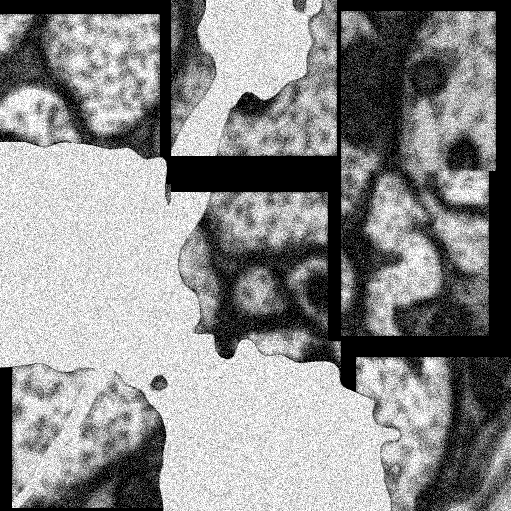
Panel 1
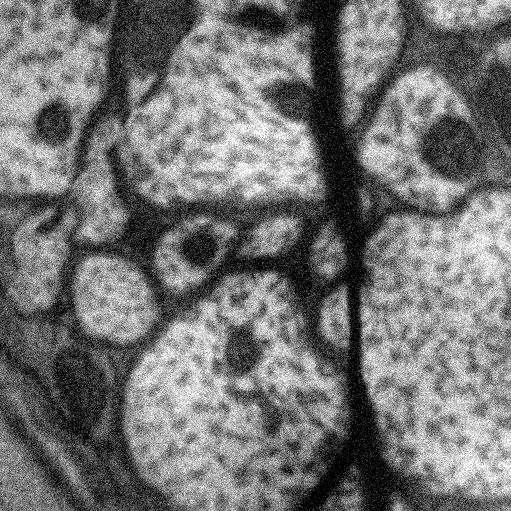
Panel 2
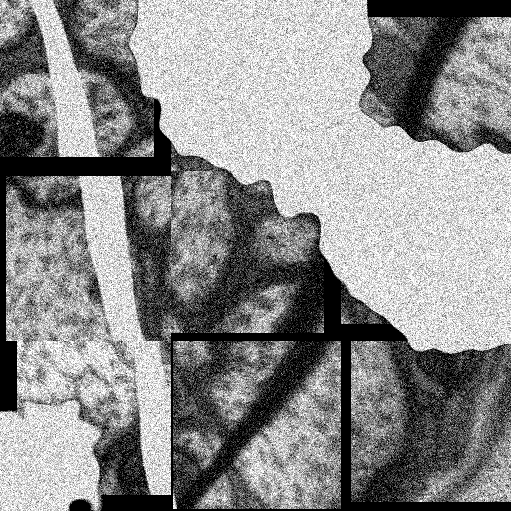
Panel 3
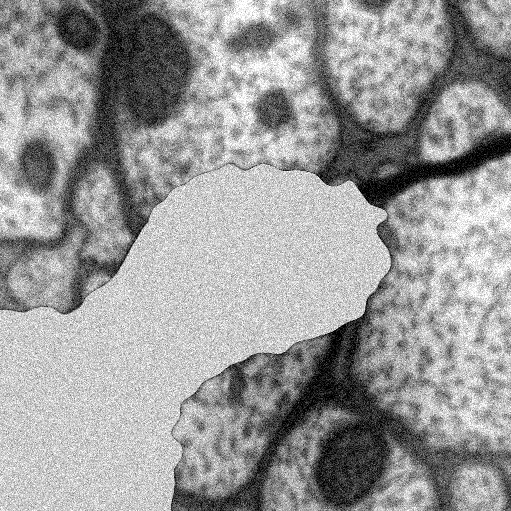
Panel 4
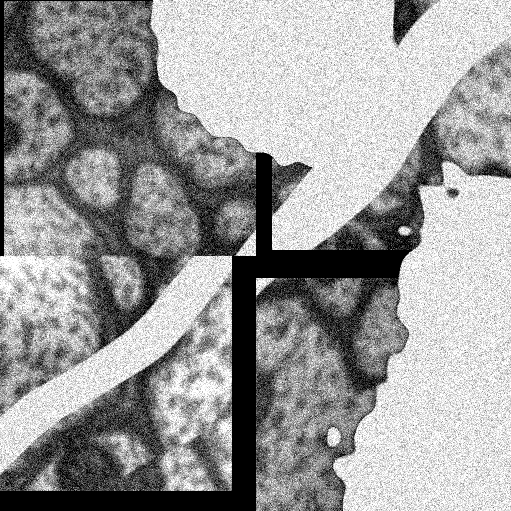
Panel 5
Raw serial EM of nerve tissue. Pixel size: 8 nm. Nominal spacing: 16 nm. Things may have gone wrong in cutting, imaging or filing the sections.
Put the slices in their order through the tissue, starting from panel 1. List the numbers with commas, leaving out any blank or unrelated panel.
1, 3, 2, 5, 4

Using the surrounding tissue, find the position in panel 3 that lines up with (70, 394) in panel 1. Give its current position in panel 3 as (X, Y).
(60, 381)

